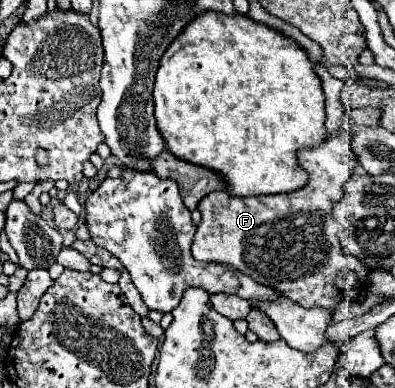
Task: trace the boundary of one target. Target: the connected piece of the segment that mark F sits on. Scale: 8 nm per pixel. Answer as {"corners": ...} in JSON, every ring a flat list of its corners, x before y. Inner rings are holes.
{"corners":[[351,110,335,138,325,140,321,146,313,150,301,150,299,164,309,172,309,184,297,192,277,194,277,196,251,196,251,198,229,196,227,192,207,194,199,202,199,210,203,218,195,230,193,244,191,244,193,258,201,262,231,264,233,268,251,276,255,282,261,282,263,286,281,292,285,298,301,304,303,308,327,308,331,314,335,314,337,304,345,300,361,298,361,292,367,284,367,276,371,270,361,260,343,252,337,234,339,226,335,224,335,218,331,214,333,204,343,198,343,184,347,182,349,174,353,174,357,166,357,158,349,152,345,140,351,136,351,128,355,124,379,126,379,110]]}

